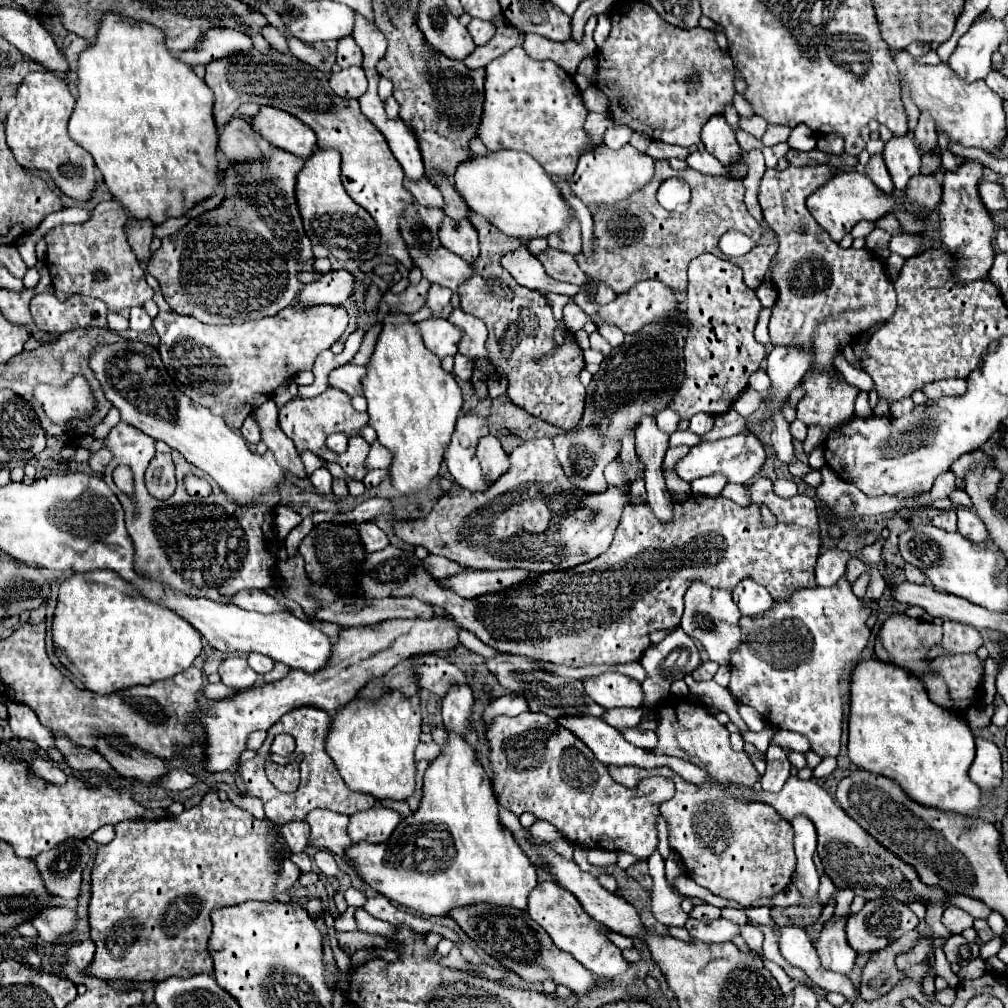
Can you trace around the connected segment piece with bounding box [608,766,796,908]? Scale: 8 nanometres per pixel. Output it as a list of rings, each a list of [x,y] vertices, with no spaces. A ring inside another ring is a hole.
[[[608,766],[612,778],[636,788],[648,776],[666,776],[676,784],[676,794],[662,802],[662,816],[668,822],[670,848],[678,852],[684,870],[696,884],[708,888],[712,894],[730,898],[748,908],[758,898],[770,898],[786,890],[792,882],[794,856],[794,828],[772,806],[756,802],[736,802],[728,798],[720,786],[692,786],[668,768],[640,770],[634,766]]]

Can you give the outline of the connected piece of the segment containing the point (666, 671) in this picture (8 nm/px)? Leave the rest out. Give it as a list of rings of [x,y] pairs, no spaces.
[[[676,628],[676,632],[668,634],[662,642],[652,644],[646,650],[644,658],[640,660],[640,664],[648,672],[648,678],[642,684],[642,690],[644,690],[644,706],[648,706],[648,708],[658,706],[664,698],[668,698],[670,684],[674,680],[682,680],[686,674],[692,674],[700,666],[700,662],[702,662],[702,658],[700,658],[698,648],[694,646],[694,640],[688,634],[684,634],[682,628]]]

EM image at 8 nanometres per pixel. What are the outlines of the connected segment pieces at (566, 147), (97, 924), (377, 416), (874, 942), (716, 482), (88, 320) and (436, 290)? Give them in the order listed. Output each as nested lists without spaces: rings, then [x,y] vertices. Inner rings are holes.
[[[516,46],[490,62],[486,66],[486,100],[484,100],[484,118],[480,122],[480,140],[490,152],[500,152],[500,150],[516,150],[516,152],[526,152],[534,160],[542,164],[542,168],[560,180],[570,180],[578,158],[586,152],[592,150],[592,136],[584,130],[584,120],[588,110],[582,104],[582,96],[578,86],[574,84],[572,76],[560,66],[556,66],[552,60],[534,60],[530,58],[522,46]]]
[[[214,790],[198,806],[178,816],[164,816],[154,822],[124,820],[114,828],[114,840],[98,848],[92,868],[90,900],[90,934],[96,944],[90,972],[106,982],[162,982],[172,976],[214,974],[214,960],[208,952],[212,910],[248,900],[276,902],[274,896],[292,892],[300,876],[300,870],[290,862],[286,840],[278,836],[280,824],[250,816],[250,812],[236,808],[230,800],[220,800]]]
[[[400,314],[384,320],[384,328],[366,370],[362,386],[368,400],[368,424],[376,430],[380,444],[392,452],[392,488],[402,496],[428,490],[432,480],[438,478],[444,450],[462,410],[460,386],[450,372],[442,370],[440,360],[424,346],[420,332],[408,316]]]
[[[872,900],[872,902],[866,902],[858,914],[848,916],[846,938],[856,954],[870,954],[870,952],[878,952],[878,950],[886,948],[888,944],[892,944],[894,940],[904,936],[908,930],[914,930],[916,926],[918,926],[916,914],[902,902],[890,904],[890,902],[882,902],[882,900]]]
[[[714,474],[712,478],[694,480],[691,483],[691,491],[693,495],[718,496],[726,482],[728,481],[723,474]]]
[[[38,294],[30,302],[30,312],[34,324],[52,336],[60,336],[70,330],[98,326],[108,328],[106,312],[102,300],[88,296],[72,296],[60,302],[54,294]]]
[[[432,284],[432,290],[428,290],[428,308],[432,310],[432,316],[438,318],[442,316],[442,310],[450,304],[450,290],[444,290],[444,286]]]

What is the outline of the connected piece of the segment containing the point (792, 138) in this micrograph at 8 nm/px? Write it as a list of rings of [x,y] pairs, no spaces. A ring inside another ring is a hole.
[[[796,126],[790,136],[788,136],[788,142],[786,142],[792,150],[812,150],[816,148],[816,136],[806,128],[806,126]]]

